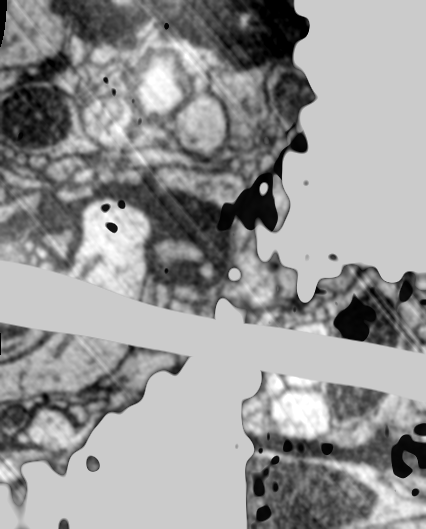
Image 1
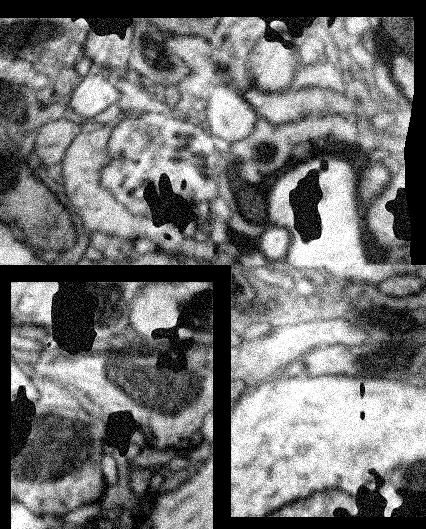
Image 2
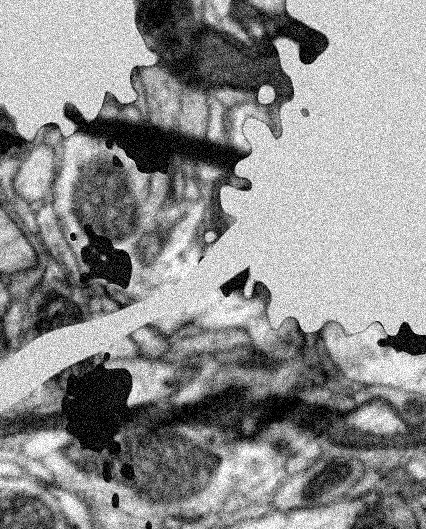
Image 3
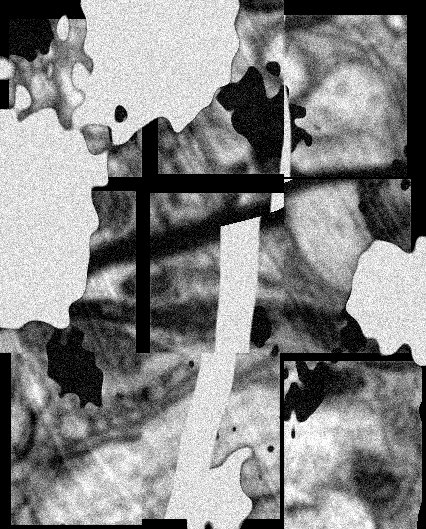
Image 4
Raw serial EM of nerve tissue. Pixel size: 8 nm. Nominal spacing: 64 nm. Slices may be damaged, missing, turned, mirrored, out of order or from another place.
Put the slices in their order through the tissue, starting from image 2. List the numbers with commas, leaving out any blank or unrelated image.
2, 4, 3, 1

